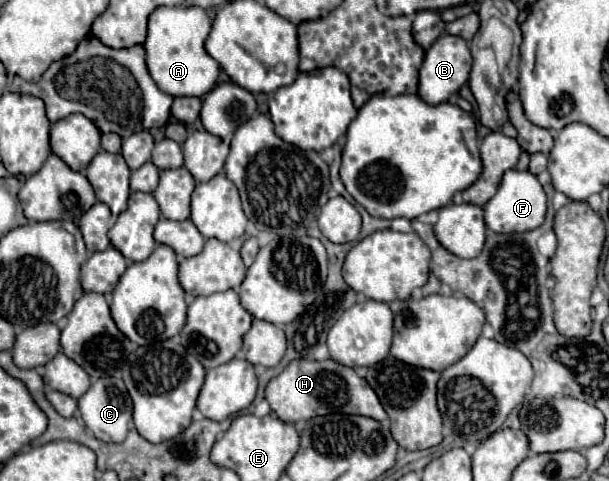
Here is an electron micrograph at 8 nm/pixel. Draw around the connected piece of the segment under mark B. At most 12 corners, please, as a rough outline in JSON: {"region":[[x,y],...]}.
{"region":[[456,35],[426,51],[418,95],[444,103],[468,81],[472,55]]}

